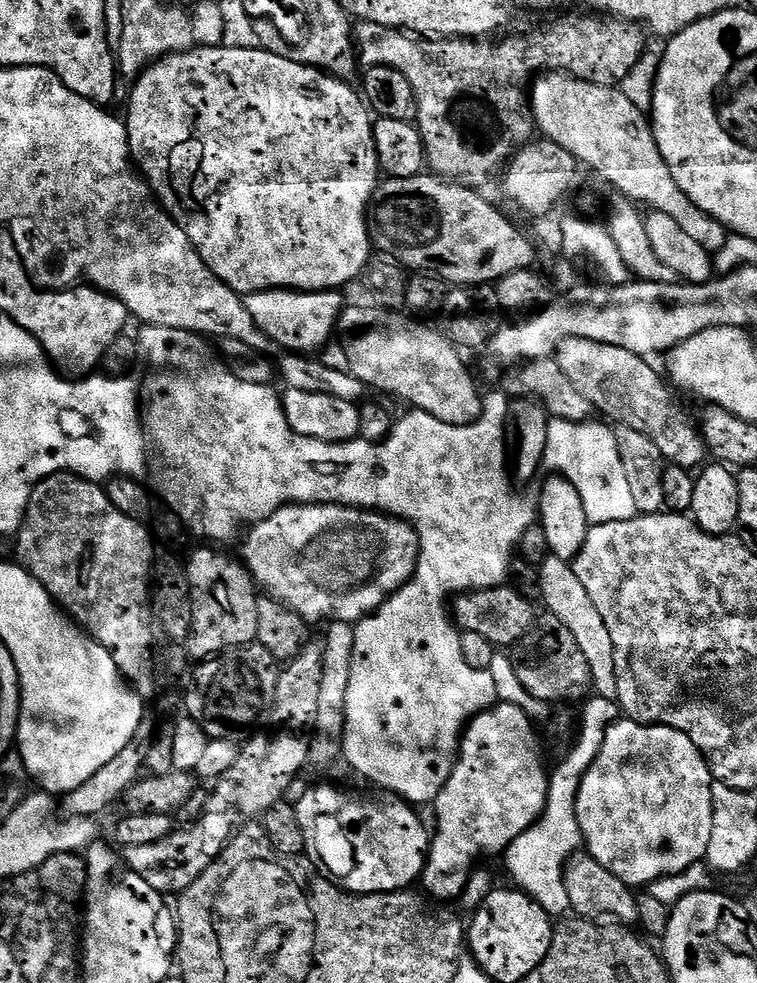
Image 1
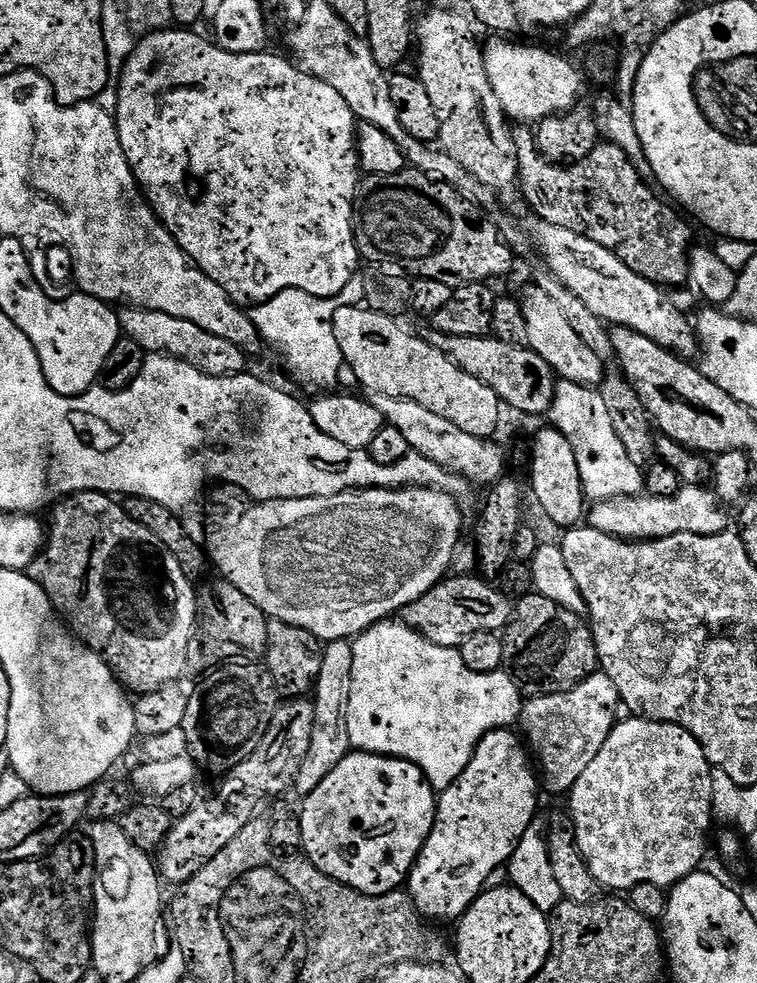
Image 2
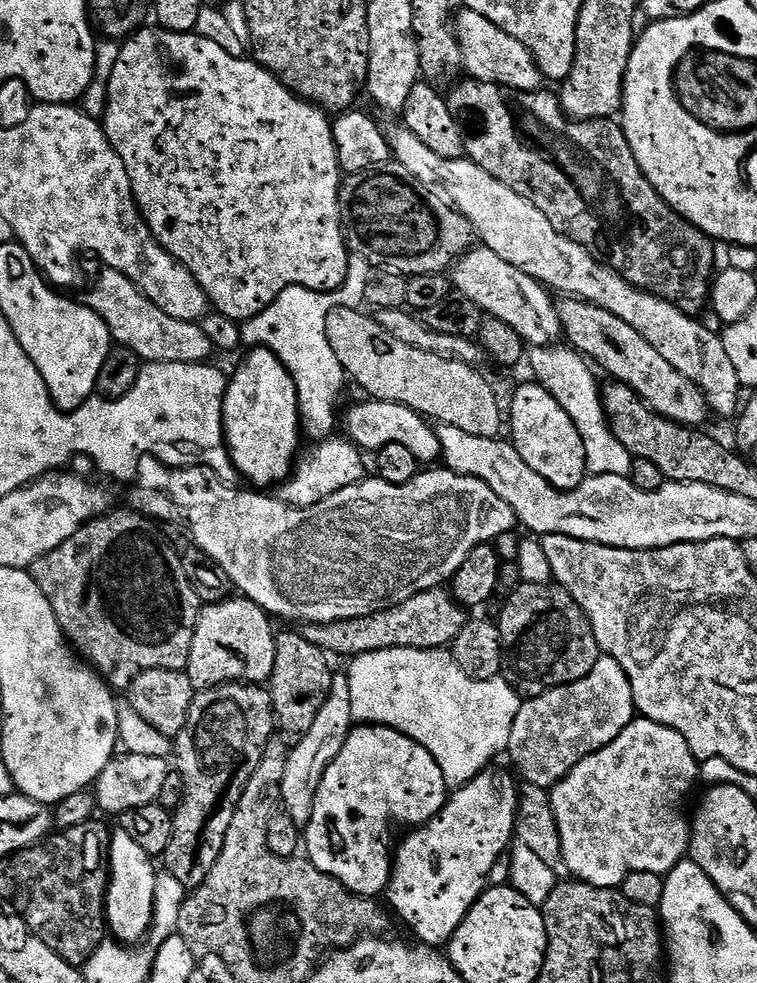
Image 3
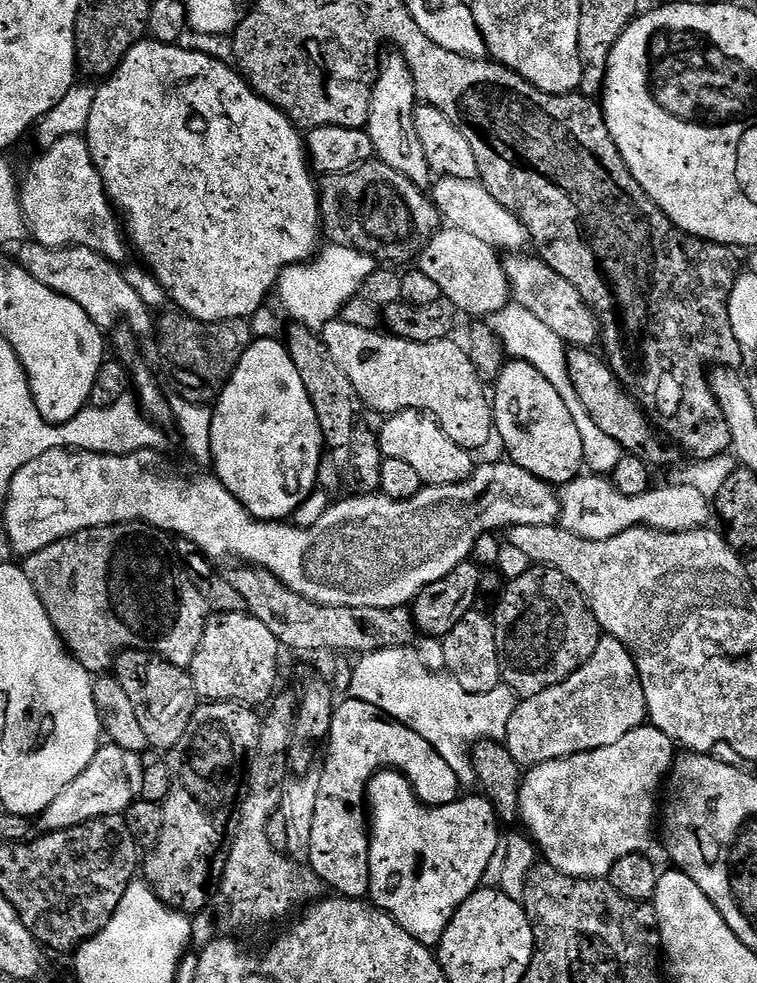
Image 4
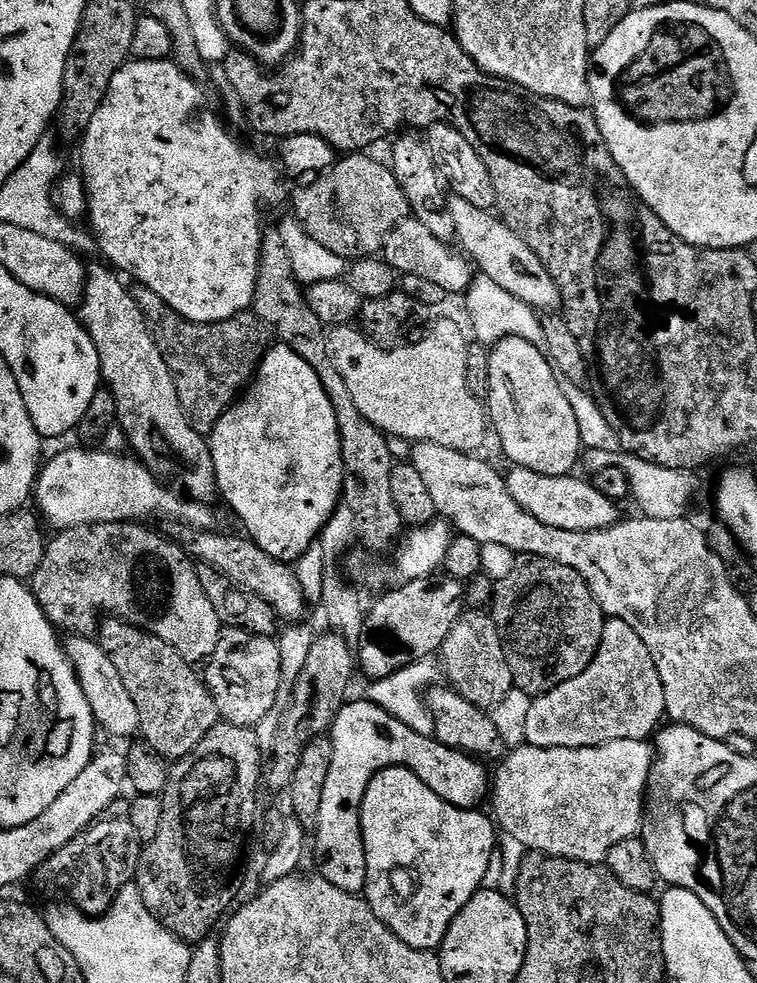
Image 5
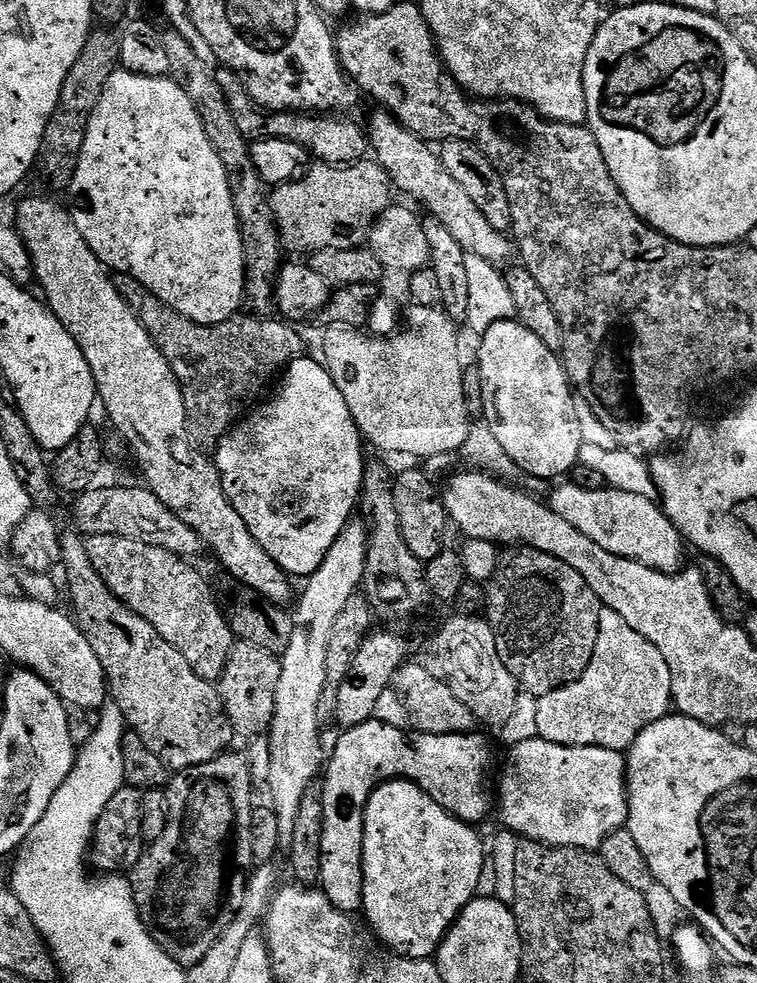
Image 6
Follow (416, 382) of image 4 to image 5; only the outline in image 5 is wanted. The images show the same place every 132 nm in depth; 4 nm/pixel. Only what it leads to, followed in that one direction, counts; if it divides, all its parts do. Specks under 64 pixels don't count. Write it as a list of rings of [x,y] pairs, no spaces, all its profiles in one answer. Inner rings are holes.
[[[440,320],[429,330],[425,340],[409,348],[385,350],[371,344],[359,327],[336,326],[328,333],[328,349],[334,366],[338,366],[338,374],[342,374],[354,397],[354,406],[362,410],[362,418],[370,421],[375,428],[389,437],[397,436],[407,442],[434,442],[450,450],[476,454],[484,444],[484,435],[487,432],[489,435],[490,421],[485,405],[474,398],[466,386],[466,350],[470,340],[466,332],[465,336],[454,321]]]

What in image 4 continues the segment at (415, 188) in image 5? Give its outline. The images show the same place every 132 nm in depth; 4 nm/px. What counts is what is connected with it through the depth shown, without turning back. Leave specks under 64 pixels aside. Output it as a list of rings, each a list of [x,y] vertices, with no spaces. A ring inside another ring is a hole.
[[[392,55],[396,56],[383,57],[366,127],[374,142],[375,159],[390,166],[390,170],[398,170],[398,174],[406,174],[406,178],[410,178],[410,182],[414,182],[419,188],[427,189],[433,183],[434,173],[426,162],[426,153],[422,151],[418,126],[414,126],[414,114],[418,107],[416,82],[403,55]]]

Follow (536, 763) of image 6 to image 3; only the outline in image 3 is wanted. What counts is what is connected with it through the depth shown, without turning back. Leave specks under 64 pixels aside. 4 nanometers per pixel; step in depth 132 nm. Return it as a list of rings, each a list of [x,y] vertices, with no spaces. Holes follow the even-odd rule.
[[[643,718],[633,719],[632,723],[626,726],[626,730],[622,730],[622,734],[618,734],[618,738],[614,738],[614,742],[610,742],[602,750],[590,754],[582,762],[578,762],[578,766],[574,766],[574,770],[570,770],[570,774],[566,774],[566,778],[562,778],[550,789],[554,818],[558,822],[558,834],[562,838],[562,854],[564,855],[566,866],[570,866],[572,876],[577,881],[593,884],[599,888],[615,889],[619,889],[620,883],[631,872],[637,872],[638,870],[646,870],[650,874],[658,874],[663,877],[667,876],[668,871],[677,862],[688,856],[690,816],[689,813],[684,813],[684,803],[687,802],[688,795],[692,792],[692,787],[698,784],[699,774],[700,765],[696,756],[690,750],[686,738],[682,738],[682,734],[678,734],[678,730],[670,730],[658,722]]]

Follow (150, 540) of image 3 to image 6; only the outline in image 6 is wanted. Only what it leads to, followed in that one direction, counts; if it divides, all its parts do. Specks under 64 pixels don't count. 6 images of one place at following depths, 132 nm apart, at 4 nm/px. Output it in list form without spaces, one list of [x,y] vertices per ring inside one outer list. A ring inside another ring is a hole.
[[[89,536],[86,540],[88,553],[90,554],[90,562],[94,562],[94,570],[98,570],[98,574],[102,574],[102,582],[106,582],[106,586],[110,586],[110,590],[119,600],[126,606],[130,606],[130,610],[134,610],[134,614],[138,614],[142,618],[146,618],[146,622],[150,622],[150,626],[154,626],[154,630],[158,630],[158,634],[162,634],[162,638],[166,638],[166,642],[170,642],[170,646],[174,646],[174,650],[178,650],[182,654],[182,658],[186,658],[186,662],[190,662],[190,666],[204,680],[213,682],[219,681],[220,676],[224,673],[226,662],[230,658],[234,647],[234,637],[232,635],[232,627],[228,625],[228,618],[225,609],[220,608],[218,601],[212,597],[212,588],[204,581],[204,576],[187,560],[183,560],[181,556],[170,554],[166,550],[158,550],[158,546],[146,546],[146,542],[134,542],[130,538],[118,538],[117,536]]]

